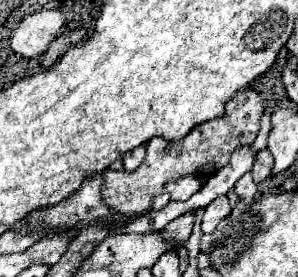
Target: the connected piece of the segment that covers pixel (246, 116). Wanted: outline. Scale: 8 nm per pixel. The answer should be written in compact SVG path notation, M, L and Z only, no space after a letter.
M243 88L233 94L227 102L225 116L215 118L211 122L203 122L195 126L185 138L177 142L167 142L161 136L151 138L147 142L147 158L141 168L133 172L107 170L103 174L103 196L111 204L113 210L135 218L149 212L153 196L165 192L165 182L177 180L185 174L215 174L223 166L227 166L235 148L243 144L253 144L259 132L259 118L263 114L263 98L251 88Z

